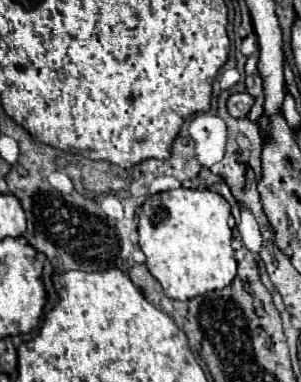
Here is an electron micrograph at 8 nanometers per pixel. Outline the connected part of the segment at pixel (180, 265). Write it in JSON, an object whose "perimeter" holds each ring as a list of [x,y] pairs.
{"perimeter":[[[177,188],[171,192],[161,192],[149,196],[141,208],[139,218],[139,248],[147,256],[149,272],[161,282],[167,298],[173,300],[189,300],[213,290],[221,290],[231,284],[237,262],[231,248],[231,228],[229,228],[231,208],[229,202],[211,190],[191,190],[191,188]]]}

